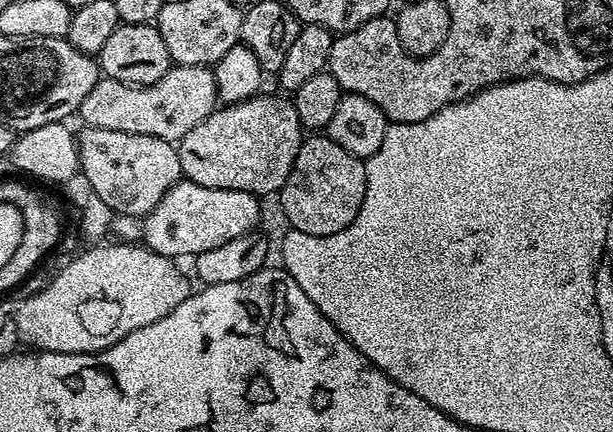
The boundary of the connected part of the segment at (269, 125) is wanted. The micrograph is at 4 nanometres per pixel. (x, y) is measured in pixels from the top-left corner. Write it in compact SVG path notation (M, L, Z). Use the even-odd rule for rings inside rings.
M259 93L251 97L251 99L245 99L239 103L227 103L219 106L211 115L204 117L204 121L200 121L200 125L196 125L192 129L188 129L188 133L177 144L178 156L180 157L180 169L183 176L192 180L196 185L204 185L208 189L240 189L241 191L250 191L253 195L259 197L265 197L273 193L281 192L284 181L288 177L288 173L292 169L292 165L296 161L296 153L300 149L304 138L304 128L300 117L296 117L296 109L293 102L289 98L278 95L266 95L267 93Z

